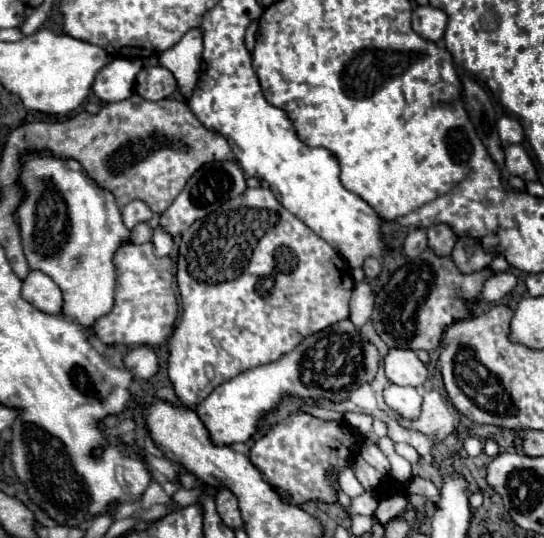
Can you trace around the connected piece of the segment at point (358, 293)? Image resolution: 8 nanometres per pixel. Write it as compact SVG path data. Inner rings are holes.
M368 282L356 284L352 290L352 298L350 298L350 320L358 328L370 320L372 306L374 306L374 292L372 292L370 284Z

